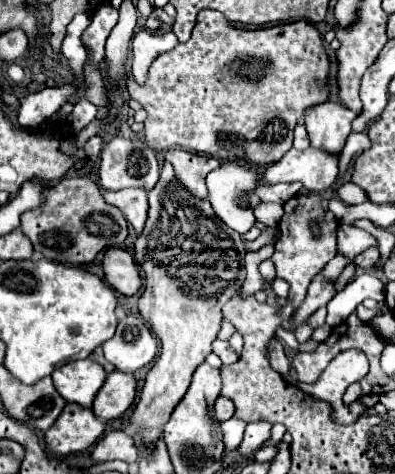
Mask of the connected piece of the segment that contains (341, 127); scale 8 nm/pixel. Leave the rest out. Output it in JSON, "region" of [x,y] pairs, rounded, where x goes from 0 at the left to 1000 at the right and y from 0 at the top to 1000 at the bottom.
{"region":[[[808,217],[772,238],[772,272],[787,306],[803,314],[858,323],[889,281],[889,255],[904,243],[863,217]]]}

